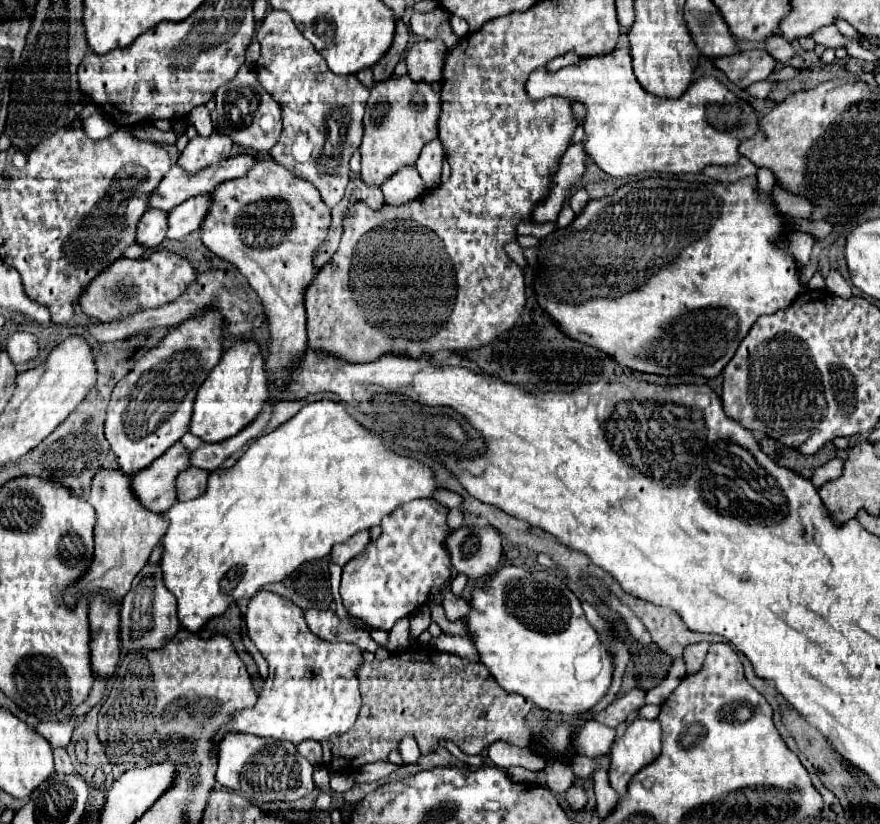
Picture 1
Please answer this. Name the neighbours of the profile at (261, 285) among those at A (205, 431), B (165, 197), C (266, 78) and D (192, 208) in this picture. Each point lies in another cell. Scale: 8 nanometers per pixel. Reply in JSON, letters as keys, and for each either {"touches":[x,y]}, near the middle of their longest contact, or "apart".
{"A":{"touches":[265,365]},"B":{"touches":[235,177]},"C":{"touches":[301,178]},"D":{"touches":[205,213]}}

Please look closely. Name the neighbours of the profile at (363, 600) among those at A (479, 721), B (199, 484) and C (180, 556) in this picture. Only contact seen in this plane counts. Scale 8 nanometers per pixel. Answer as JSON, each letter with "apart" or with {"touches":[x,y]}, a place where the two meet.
{"A":"apart","B":"apart","C":{"touches":[401,505]}}

